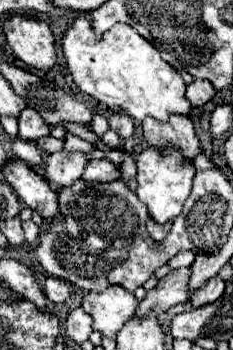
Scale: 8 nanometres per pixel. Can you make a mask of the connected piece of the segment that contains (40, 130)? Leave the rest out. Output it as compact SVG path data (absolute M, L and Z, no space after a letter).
M26 107L20 113L18 123L20 123L20 133L18 133L20 139L36 141L40 137L48 137L50 135L50 125L44 123L44 119L40 119L40 113L36 109L32 109L32 107Z

